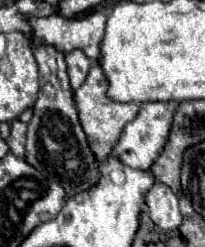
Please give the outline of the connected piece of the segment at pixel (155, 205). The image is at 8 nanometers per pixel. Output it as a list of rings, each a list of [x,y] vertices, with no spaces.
[[[155,183],[145,201],[149,207],[149,217],[159,229],[173,231],[181,225],[183,217],[179,213],[179,199],[165,183]]]

